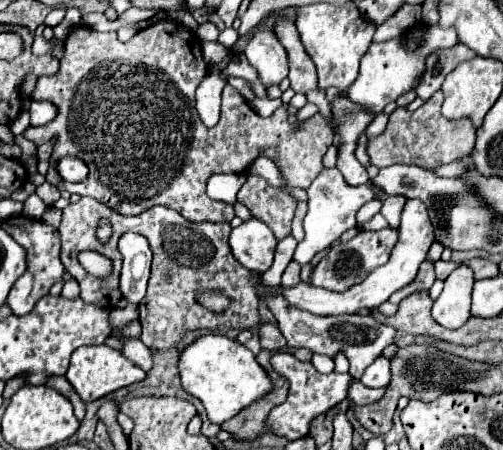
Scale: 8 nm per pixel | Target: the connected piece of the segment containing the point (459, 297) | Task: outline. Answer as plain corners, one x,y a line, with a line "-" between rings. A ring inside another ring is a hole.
458,266
444,280
444,290
432,306
432,318
436,318
436,322
444,328
460,328
470,318
472,284
472,270
468,266

